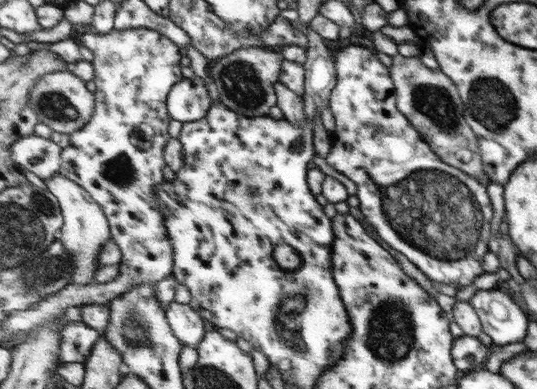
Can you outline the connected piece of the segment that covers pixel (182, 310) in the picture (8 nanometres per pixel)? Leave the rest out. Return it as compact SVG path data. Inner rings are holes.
M171 302L167 308L168 323L184 346L198 350L209 325L190 303Z

